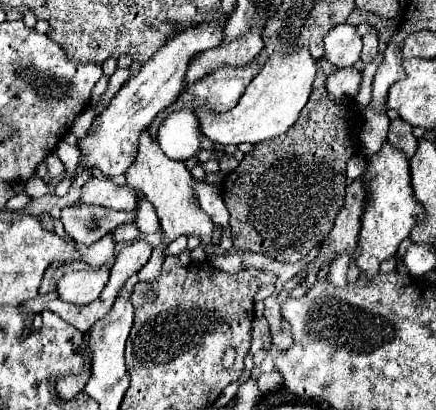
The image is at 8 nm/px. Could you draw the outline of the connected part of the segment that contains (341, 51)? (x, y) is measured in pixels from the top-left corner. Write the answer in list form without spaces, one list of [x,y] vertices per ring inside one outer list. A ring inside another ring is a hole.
[[[341,23],[325,35],[325,59],[337,67],[351,67],[359,61],[361,37],[355,25]]]

